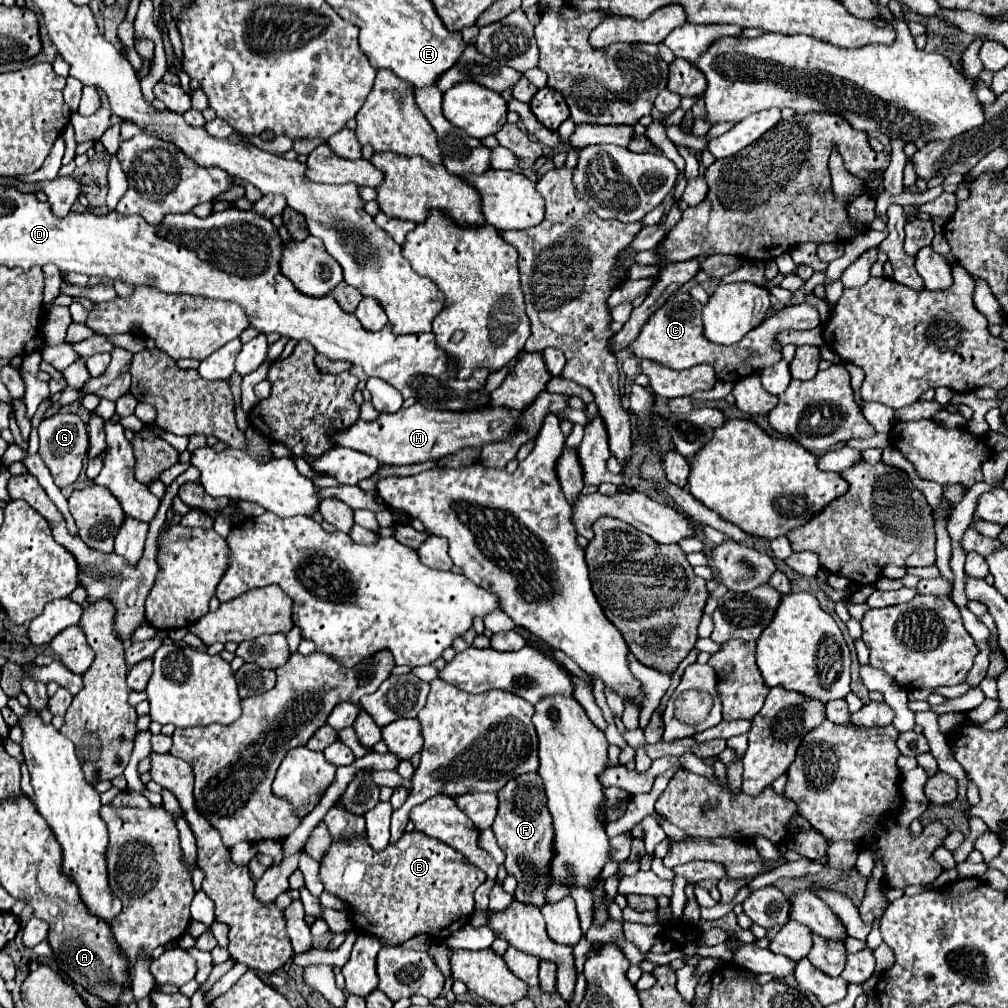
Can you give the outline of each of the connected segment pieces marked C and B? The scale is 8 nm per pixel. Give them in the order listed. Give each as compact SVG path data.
M680 292L680 294L670 296L666 300L666 304L648 318L648 322L642 326L642 332L638 334L638 338L634 342L630 342L628 350L636 358L652 360L652 362L658 362L672 370L686 370L696 364L710 364L716 370L718 380L740 382L746 376L754 374L766 366L772 366L782 358L780 350L776 350L776 334L780 330L786 330L786 328L812 330L818 324L820 324L818 310L804 302L800 306L784 308L778 314L766 318L758 328L750 330L744 336L744 342L738 342L732 346L718 346L714 342L708 342L702 336L702 304L698 300L694 300L688 292Z
M414 830L404 832L398 844L388 844L382 852L374 852L368 846L366 836L358 840L332 842L320 864L320 878L330 894L348 902L350 918L354 918L352 924L358 932L376 936L384 944L398 946L418 934L426 934L434 940L446 940L452 932L466 926L474 912L474 890L486 880L486 874L472 866L458 850Z

